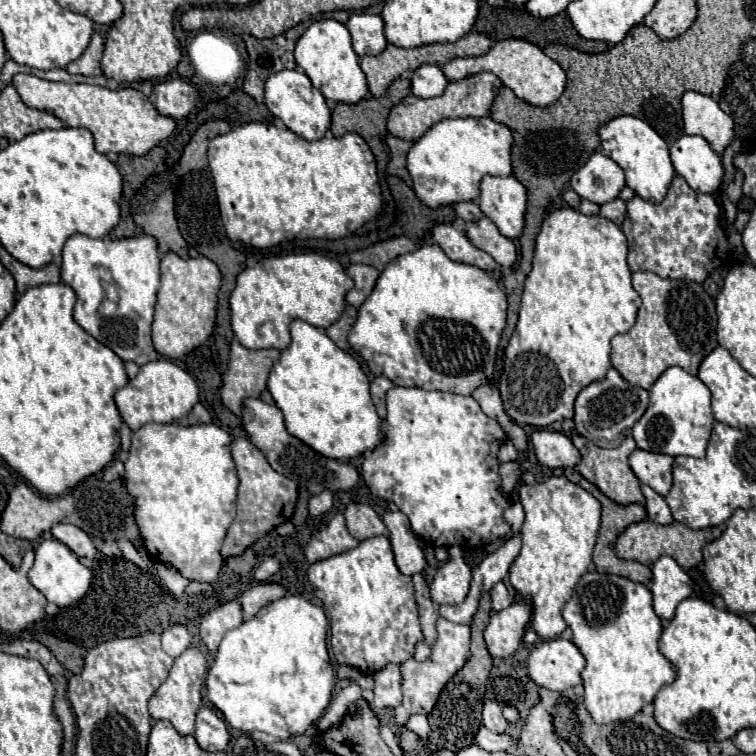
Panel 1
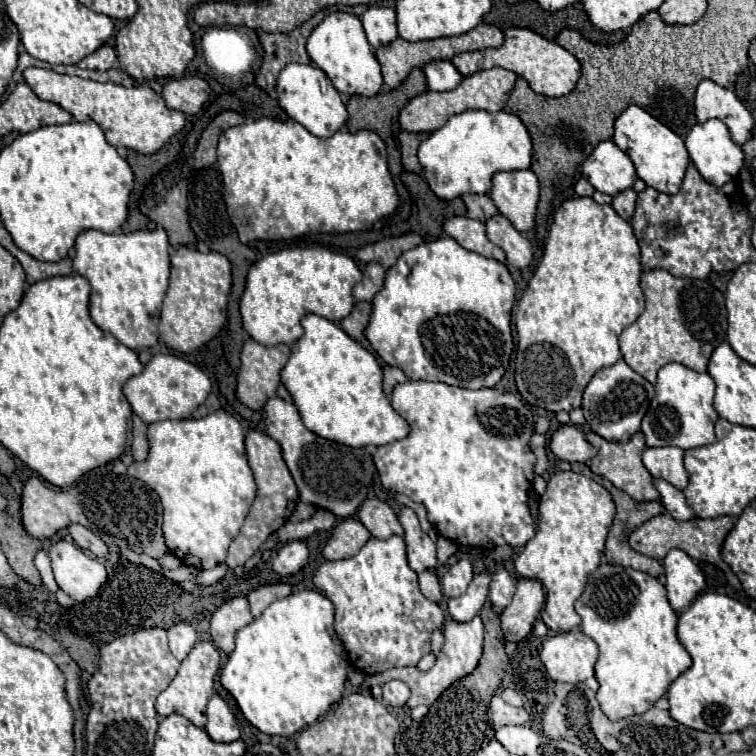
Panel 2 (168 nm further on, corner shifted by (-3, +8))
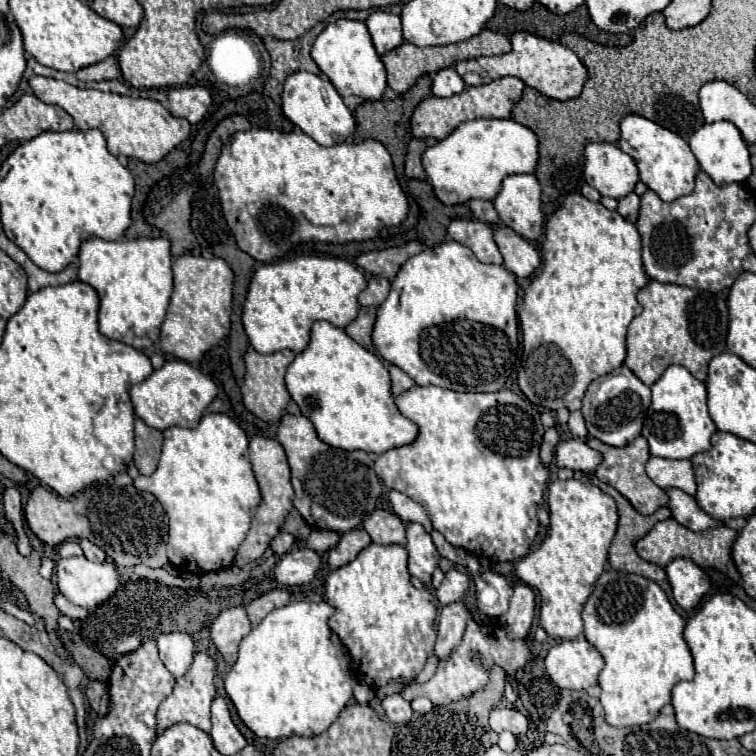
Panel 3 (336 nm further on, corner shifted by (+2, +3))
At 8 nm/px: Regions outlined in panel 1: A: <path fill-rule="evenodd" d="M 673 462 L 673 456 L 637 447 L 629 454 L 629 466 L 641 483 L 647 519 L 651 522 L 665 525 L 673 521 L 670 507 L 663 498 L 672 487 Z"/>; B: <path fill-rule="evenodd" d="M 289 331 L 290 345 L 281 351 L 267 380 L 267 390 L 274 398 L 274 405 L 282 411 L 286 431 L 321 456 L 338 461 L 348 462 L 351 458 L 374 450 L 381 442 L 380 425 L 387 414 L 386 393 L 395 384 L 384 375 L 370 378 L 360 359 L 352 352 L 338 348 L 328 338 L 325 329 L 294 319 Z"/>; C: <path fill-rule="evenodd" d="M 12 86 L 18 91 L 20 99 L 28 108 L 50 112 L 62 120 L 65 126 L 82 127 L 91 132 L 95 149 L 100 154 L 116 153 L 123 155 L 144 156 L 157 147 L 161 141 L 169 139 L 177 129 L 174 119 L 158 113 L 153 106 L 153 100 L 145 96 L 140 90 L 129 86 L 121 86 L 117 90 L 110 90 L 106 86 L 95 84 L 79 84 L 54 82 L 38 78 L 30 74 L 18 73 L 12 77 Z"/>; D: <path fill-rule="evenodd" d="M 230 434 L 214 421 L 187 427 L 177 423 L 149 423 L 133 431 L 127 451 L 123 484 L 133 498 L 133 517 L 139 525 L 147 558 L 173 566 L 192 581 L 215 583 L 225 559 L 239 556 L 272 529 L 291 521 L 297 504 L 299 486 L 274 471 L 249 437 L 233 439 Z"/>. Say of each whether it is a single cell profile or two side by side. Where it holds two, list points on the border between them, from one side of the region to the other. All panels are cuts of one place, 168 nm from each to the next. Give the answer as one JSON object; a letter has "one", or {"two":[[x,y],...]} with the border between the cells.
{"A":{"two":[[641,485],[647,484],[663,496]]},"B":{"two":[[370,378],[369,396],[375,412],[382,419]]},"C":"one","D":{"two":[[233,439],[230,455],[238,484],[235,514],[220,544],[219,553],[224,559]]}}

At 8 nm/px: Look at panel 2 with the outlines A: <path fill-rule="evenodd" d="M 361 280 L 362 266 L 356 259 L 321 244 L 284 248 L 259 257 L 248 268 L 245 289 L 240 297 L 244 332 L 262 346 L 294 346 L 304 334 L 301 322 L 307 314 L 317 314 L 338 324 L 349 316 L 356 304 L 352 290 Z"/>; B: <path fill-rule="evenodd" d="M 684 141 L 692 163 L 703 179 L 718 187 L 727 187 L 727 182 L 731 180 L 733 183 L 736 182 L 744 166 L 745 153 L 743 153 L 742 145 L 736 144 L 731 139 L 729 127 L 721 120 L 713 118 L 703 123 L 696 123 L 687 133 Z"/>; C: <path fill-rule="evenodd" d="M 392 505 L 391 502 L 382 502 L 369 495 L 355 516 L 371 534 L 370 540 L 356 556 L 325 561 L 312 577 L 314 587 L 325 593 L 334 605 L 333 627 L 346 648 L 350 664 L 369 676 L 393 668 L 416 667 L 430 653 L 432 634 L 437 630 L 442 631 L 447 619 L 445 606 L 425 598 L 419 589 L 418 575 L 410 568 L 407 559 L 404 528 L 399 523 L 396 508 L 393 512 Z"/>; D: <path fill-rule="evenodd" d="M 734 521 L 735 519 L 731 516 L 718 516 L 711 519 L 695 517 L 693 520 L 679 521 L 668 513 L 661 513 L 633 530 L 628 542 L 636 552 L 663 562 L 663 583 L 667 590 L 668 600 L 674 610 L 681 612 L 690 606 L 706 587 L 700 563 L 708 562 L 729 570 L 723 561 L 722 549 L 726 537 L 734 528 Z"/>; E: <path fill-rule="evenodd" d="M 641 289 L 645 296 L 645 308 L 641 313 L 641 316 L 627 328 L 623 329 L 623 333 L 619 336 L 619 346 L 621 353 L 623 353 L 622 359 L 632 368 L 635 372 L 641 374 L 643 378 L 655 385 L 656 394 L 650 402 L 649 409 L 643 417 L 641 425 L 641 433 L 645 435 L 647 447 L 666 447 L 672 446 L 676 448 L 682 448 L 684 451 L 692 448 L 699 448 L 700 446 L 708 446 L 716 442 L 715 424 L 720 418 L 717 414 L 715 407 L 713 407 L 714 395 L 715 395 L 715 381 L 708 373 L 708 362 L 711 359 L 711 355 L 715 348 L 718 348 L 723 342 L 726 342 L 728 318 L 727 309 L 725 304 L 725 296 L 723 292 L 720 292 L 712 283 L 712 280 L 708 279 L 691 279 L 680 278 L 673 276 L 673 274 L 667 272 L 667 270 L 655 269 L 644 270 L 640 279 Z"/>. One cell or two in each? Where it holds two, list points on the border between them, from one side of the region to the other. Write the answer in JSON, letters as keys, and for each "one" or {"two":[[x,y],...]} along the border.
{"A":"one","B":"one","C":{"two":[[372,537],[379,539],[386,539],[392,535],[401,535],[403,537]]},"D":{"two":[[662,560],[671,549],[676,547],[682,549],[698,564]]},"E":{"two":[[707,373],[697,371],[676,361],[670,361],[657,372],[654,383]]}}

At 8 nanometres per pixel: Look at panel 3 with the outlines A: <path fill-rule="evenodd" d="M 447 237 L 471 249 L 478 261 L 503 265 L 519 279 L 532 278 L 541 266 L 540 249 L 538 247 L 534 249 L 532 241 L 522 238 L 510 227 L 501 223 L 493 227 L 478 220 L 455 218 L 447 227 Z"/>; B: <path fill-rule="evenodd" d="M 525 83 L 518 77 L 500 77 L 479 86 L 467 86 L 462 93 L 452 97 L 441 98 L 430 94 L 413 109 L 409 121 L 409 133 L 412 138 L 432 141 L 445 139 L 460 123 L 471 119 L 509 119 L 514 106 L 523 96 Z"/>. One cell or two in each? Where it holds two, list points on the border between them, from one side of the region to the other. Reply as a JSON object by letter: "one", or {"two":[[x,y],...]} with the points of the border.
{"A":{"two":[[494,227],[492,229],[493,241],[499,250],[503,264]]},"B":"one"}

